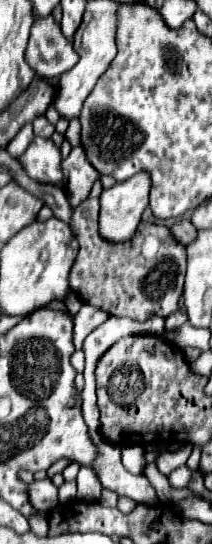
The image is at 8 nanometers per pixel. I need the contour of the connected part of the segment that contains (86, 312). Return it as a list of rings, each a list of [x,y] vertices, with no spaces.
[[[82,304],[80,312],[74,316],[74,346],[76,350],[82,350],[82,342],[84,338],[98,328],[100,324],[104,324],[110,318],[108,312],[102,312],[90,304]]]

